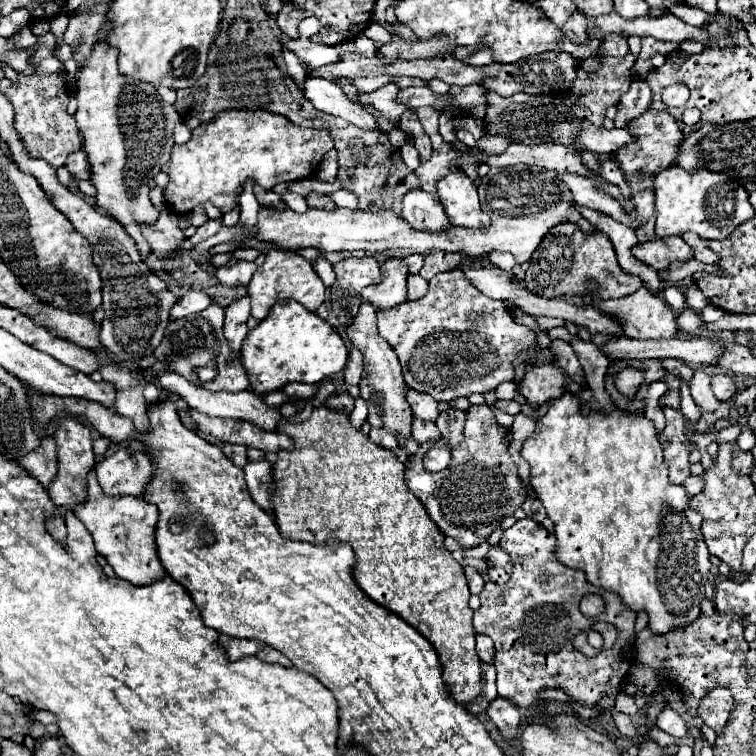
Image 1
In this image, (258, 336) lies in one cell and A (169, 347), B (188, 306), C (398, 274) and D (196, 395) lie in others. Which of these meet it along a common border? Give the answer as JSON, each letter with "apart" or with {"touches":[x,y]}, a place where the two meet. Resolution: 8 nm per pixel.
{"A":{"touches":[245,373]},"B":"apart","C":"apart","D":{"touches":[253,392]}}

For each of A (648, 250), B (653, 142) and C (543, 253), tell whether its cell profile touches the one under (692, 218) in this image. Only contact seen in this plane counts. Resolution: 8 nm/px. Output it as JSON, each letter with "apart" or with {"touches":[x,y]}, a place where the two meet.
{"A":{"touches":[668,235]},"B":{"touches":[664,169]},"C":"apart"}

